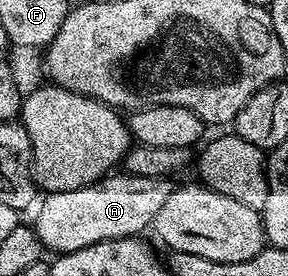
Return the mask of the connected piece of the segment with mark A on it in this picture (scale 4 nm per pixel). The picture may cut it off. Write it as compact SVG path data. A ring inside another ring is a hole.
M127 173L109 174L107 177L95 182L90 187L79 187L73 191L54 191L45 194L39 200L36 211L36 223L34 230L38 233L40 244L49 252L57 256L69 255L78 249L86 249L95 243L101 243L104 239L130 239L139 236L153 226L158 217L158 212L166 202L166 197L174 190L173 184L167 178L155 179L154 177L142 177Z

